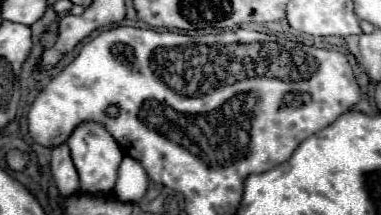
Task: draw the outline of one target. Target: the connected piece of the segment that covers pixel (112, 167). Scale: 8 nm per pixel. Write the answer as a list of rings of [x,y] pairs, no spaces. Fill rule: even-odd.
[[[84,122],[72,132],[72,136],[66,144],[70,146],[70,154],[72,154],[74,166],[80,176],[80,192],[92,194],[92,196],[110,194],[114,190],[116,178],[118,178],[118,166],[124,158],[124,150],[118,148],[116,140],[100,124]]]

